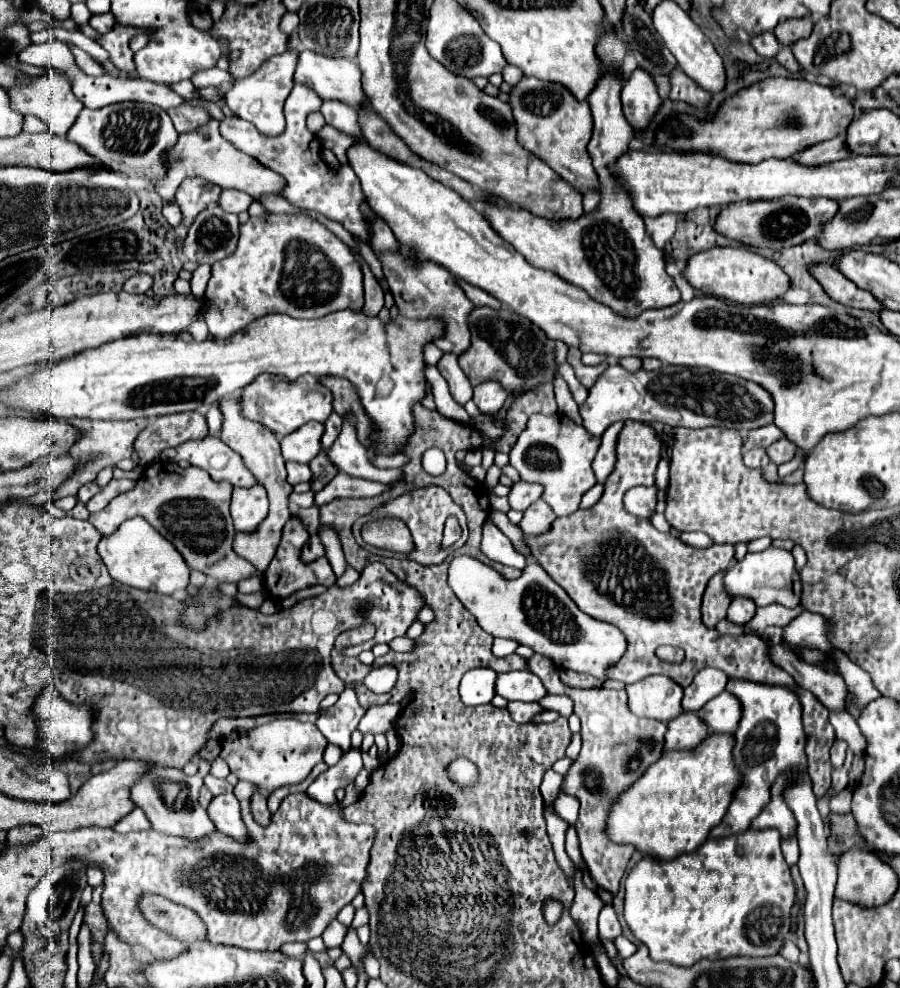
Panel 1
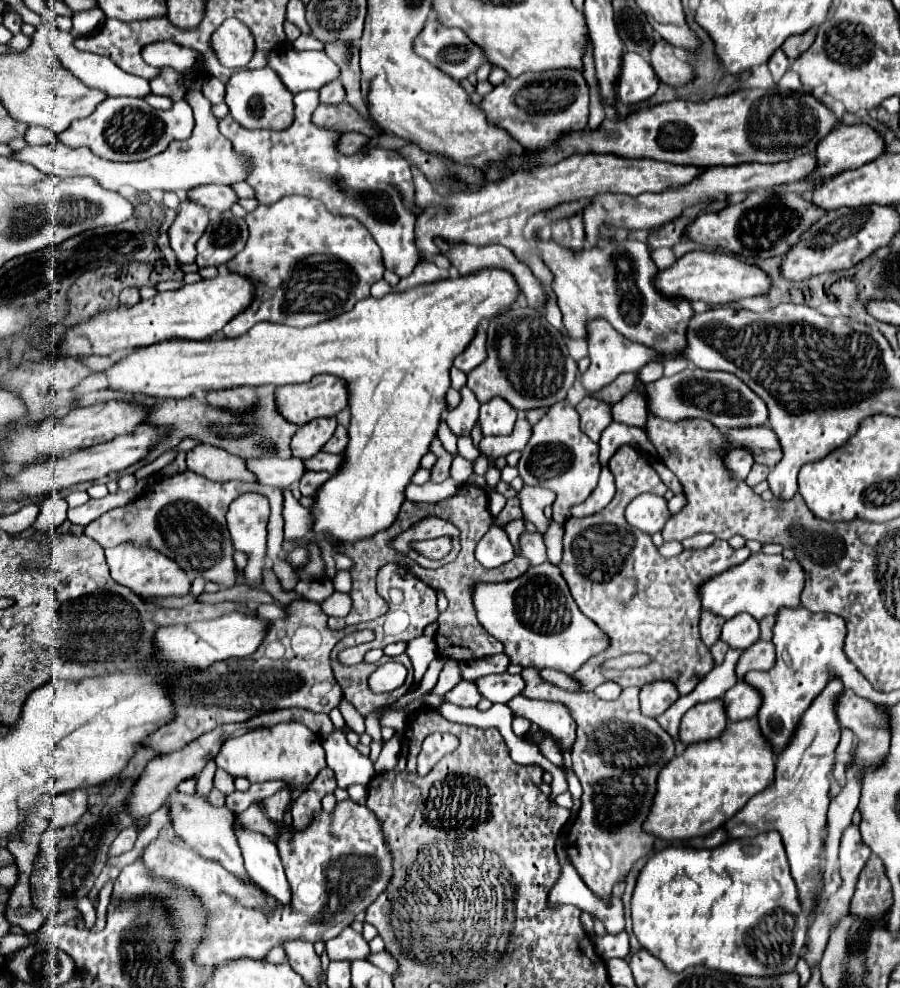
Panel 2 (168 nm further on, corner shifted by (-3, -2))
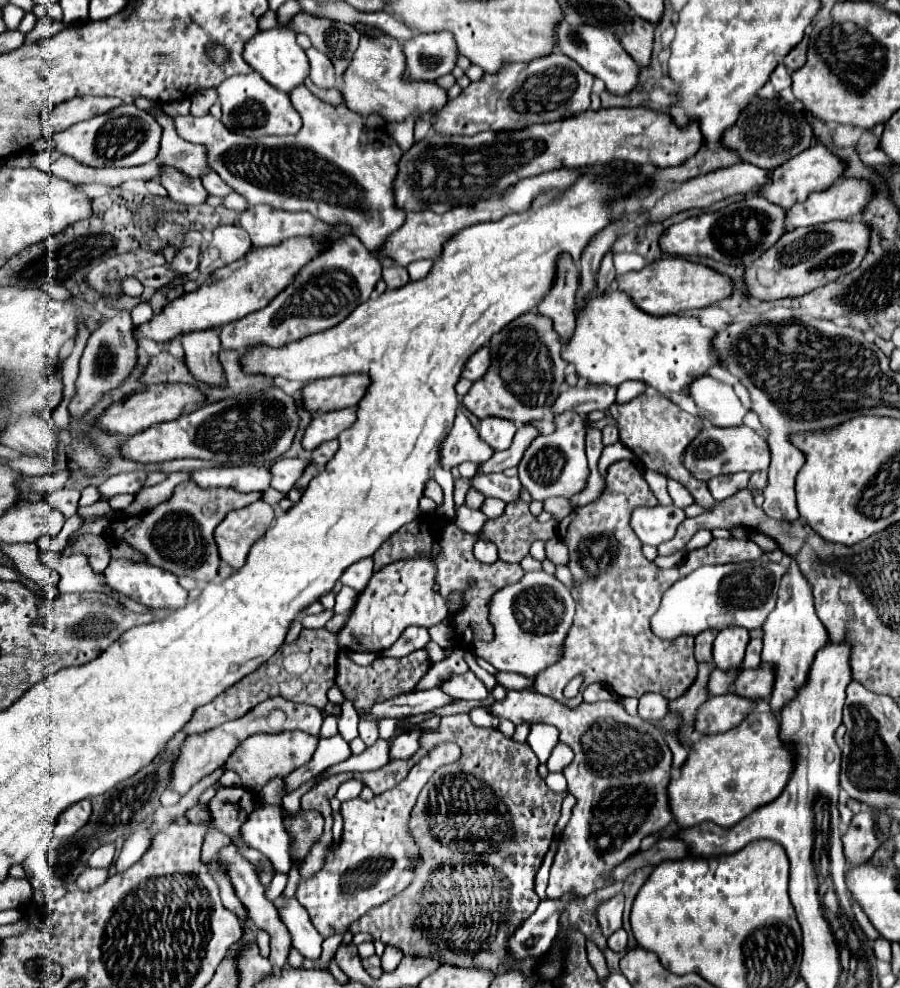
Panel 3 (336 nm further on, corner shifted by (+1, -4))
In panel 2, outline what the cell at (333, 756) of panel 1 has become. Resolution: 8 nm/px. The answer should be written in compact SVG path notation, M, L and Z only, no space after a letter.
M333 731L329 733L325 739L323 739L323 749L327 753L327 765L335 771L335 777L337 777L337 785L341 789L347 789L349 785L369 785L369 781L375 777L375 769L373 769L373 775L367 775L367 769L369 769L369 759L363 757L355 747L351 747L345 739L343 733L339 731Z

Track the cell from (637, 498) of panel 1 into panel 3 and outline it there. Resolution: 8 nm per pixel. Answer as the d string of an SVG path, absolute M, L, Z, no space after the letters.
M655 505L655 507L639 507L631 513L631 527L641 539L641 543L659 545L663 541L669 541L679 523L685 519L683 509L669 505Z

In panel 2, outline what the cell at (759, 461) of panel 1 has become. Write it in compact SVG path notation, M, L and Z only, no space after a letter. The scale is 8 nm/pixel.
M753 465L751 473L749 473L749 477L747 477L747 483L749 483L751 487L755 487L757 483L765 481L765 479L767 479L767 475L769 475L769 467L763 467L763 465Z

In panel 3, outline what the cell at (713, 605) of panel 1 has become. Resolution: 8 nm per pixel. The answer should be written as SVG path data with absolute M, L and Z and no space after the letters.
M705 629L695 637L695 659L697 661L711 661L711 647L717 635L716 629Z

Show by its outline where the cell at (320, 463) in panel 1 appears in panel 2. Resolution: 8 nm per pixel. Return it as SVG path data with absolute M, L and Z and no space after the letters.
M309 471L309 473L305 473L303 475L303 479L301 479L301 493L303 495L313 495L321 485L323 485L323 481L327 481L331 475L329 473L313 473L313 471Z

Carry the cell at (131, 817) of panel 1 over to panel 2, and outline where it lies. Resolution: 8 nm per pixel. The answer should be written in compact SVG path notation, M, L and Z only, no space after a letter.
M137 825L123 829L123 831L117 835L117 839L111 843L107 855L109 855L109 857L117 857L117 855L121 855L121 853L125 853L125 851L131 851L131 849L133 849L133 843L135 843L135 839L137 839L137 831L139 831Z

